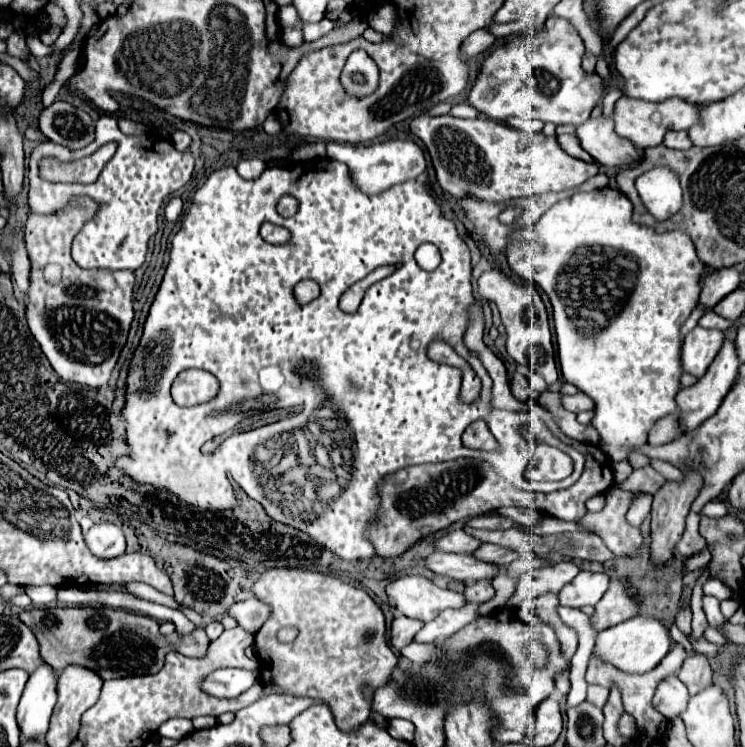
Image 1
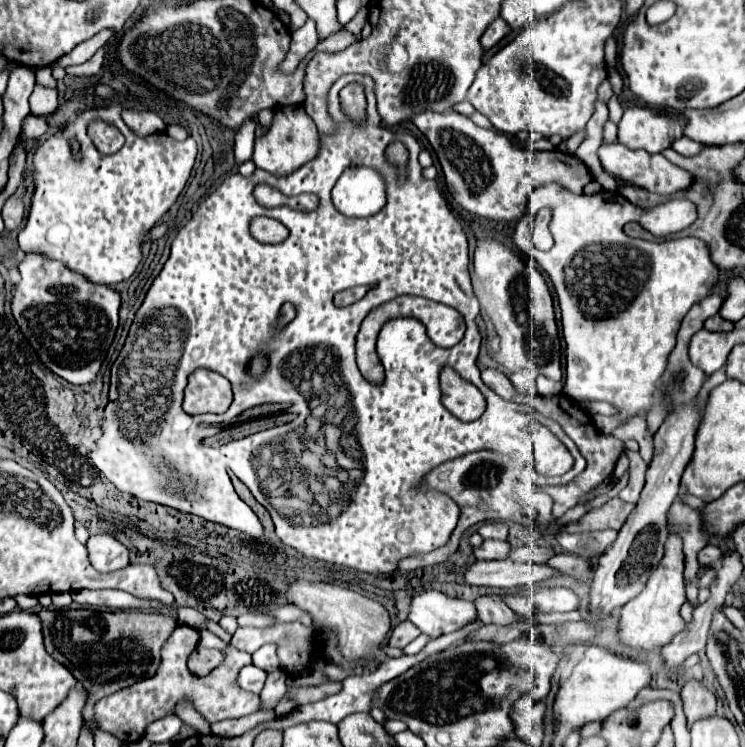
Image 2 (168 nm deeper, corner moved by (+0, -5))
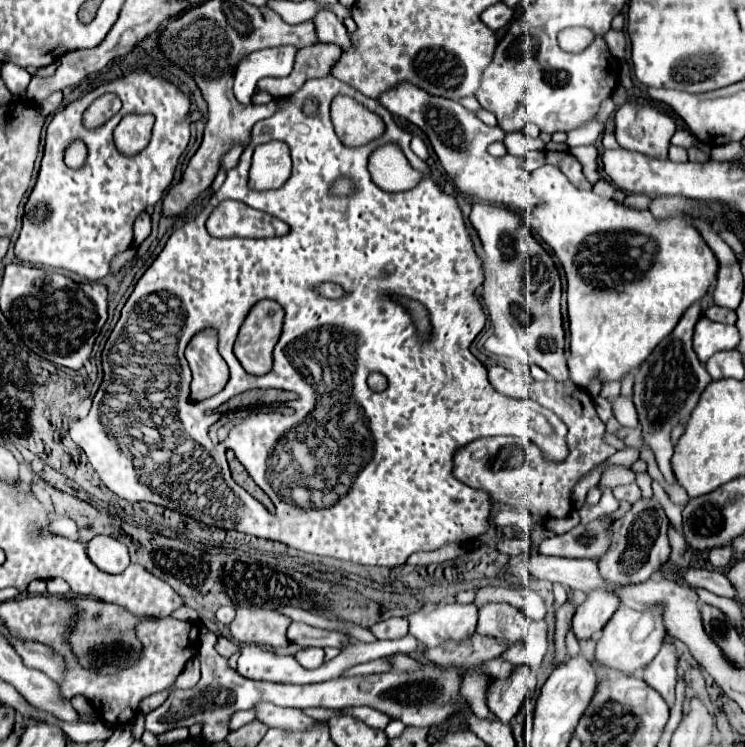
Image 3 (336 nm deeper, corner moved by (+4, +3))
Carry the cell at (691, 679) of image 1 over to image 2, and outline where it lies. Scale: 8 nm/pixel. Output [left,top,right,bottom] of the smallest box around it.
[682,681,716,727]

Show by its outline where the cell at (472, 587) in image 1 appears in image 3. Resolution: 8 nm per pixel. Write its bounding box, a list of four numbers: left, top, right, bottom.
[476,603,530,645]

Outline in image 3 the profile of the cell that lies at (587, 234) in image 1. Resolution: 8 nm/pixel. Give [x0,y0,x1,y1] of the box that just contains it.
[528,165,718,389]

